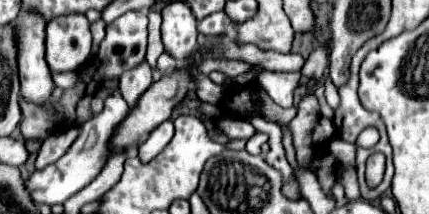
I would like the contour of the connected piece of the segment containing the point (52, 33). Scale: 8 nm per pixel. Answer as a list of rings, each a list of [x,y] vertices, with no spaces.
[[[60,17],[46,25],[46,61],[52,73],[78,69],[90,55],[90,45],[86,17]]]

